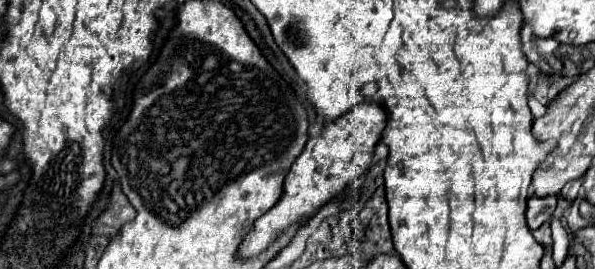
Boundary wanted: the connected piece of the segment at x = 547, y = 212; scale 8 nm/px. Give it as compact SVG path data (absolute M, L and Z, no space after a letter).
M547 195L547 197L531 197L527 201L527 225L531 231L539 229L543 223L547 223L555 211L557 197Z

